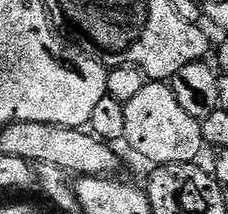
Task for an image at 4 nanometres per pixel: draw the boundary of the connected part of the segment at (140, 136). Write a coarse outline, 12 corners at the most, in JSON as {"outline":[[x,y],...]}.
{"outline":[[163,80],[125,103],[123,138],[155,166],[195,162],[200,119]]}

